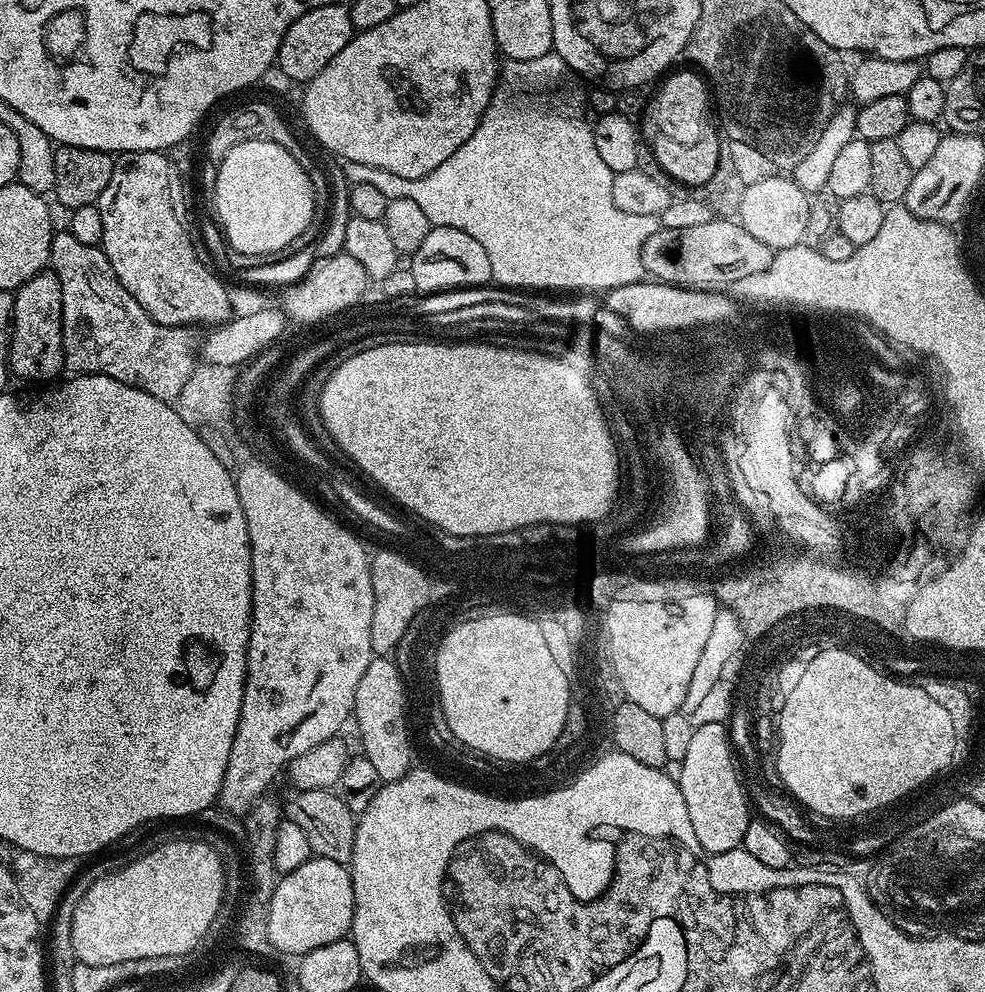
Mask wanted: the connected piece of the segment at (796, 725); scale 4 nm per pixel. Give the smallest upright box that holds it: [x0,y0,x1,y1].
[778,652,952,816]

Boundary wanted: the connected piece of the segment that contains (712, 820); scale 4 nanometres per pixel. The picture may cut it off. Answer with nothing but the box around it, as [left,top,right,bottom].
[679,722,750,854]

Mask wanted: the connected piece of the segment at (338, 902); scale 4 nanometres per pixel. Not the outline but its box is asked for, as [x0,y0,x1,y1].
[269,856,353,957]

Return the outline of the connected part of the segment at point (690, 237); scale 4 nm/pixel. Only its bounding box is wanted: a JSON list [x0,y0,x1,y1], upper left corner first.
[642,218,773,290]

